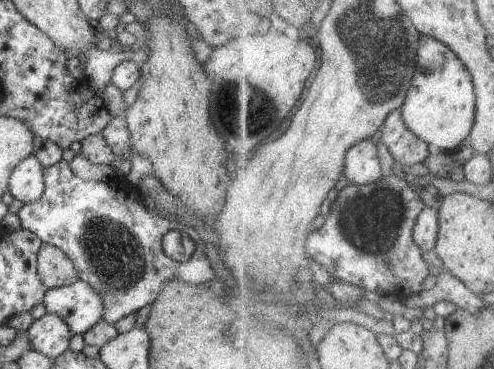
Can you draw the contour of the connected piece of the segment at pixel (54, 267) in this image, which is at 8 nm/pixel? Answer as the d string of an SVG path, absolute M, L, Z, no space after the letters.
M42 245L38 252L37 268L47 290L71 285L80 279L71 259L61 249L51 245Z

